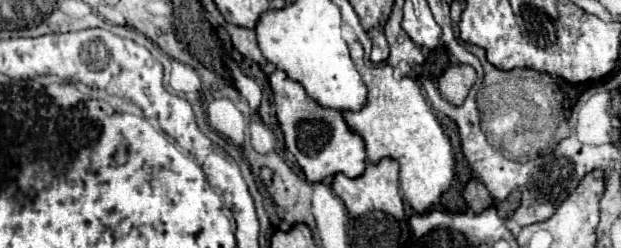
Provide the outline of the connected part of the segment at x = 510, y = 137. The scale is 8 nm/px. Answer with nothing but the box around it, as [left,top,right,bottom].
[464,44,570,160]

